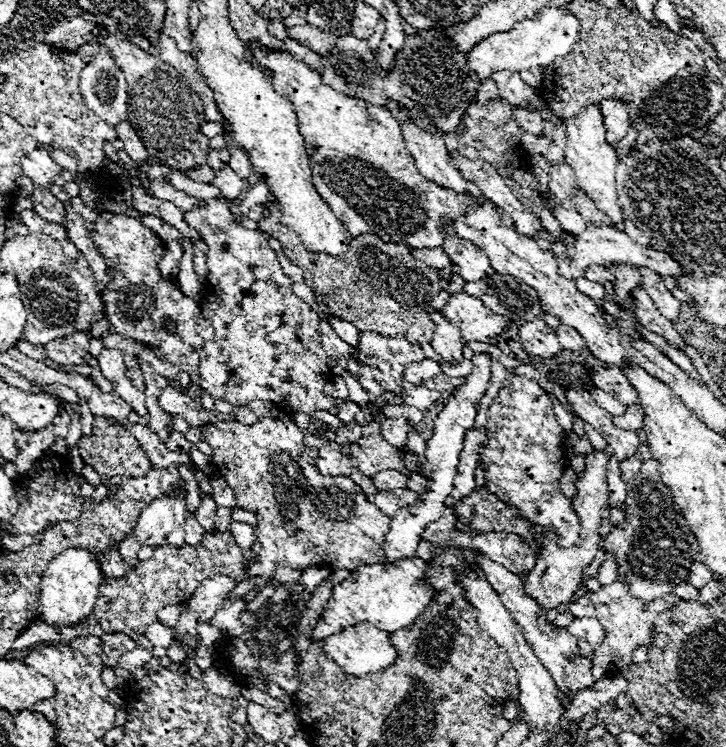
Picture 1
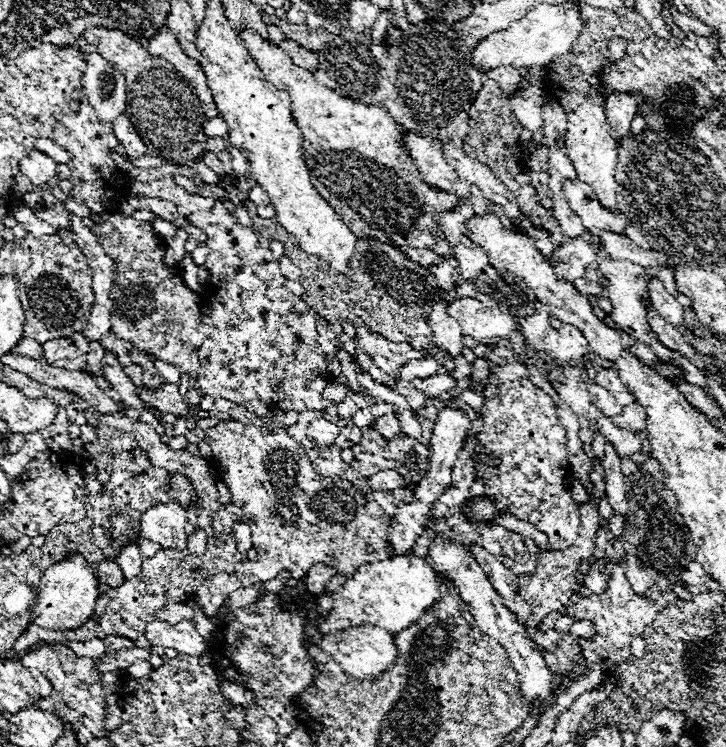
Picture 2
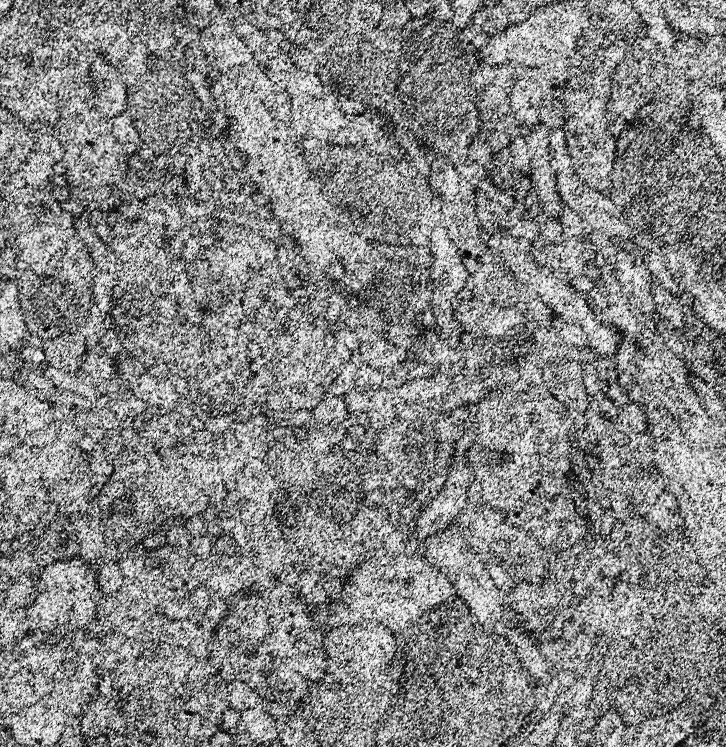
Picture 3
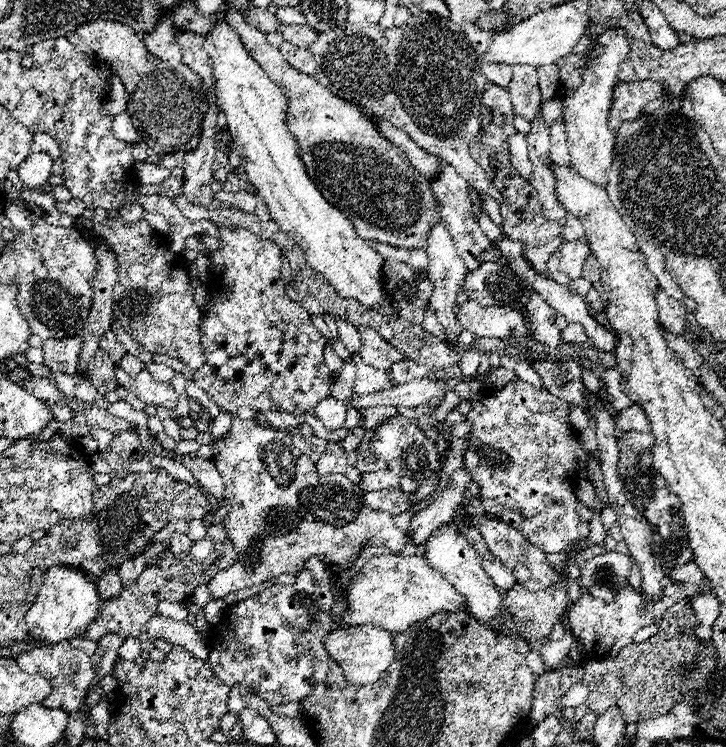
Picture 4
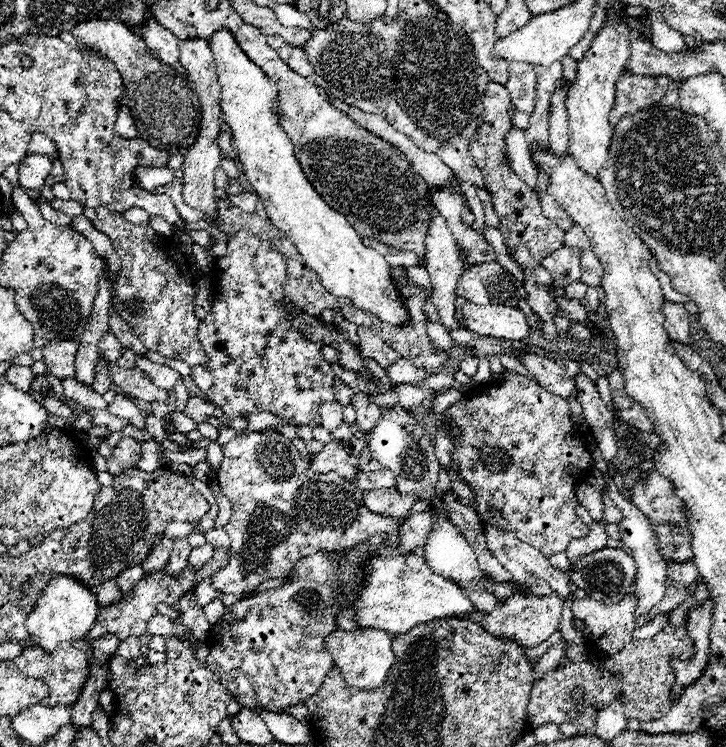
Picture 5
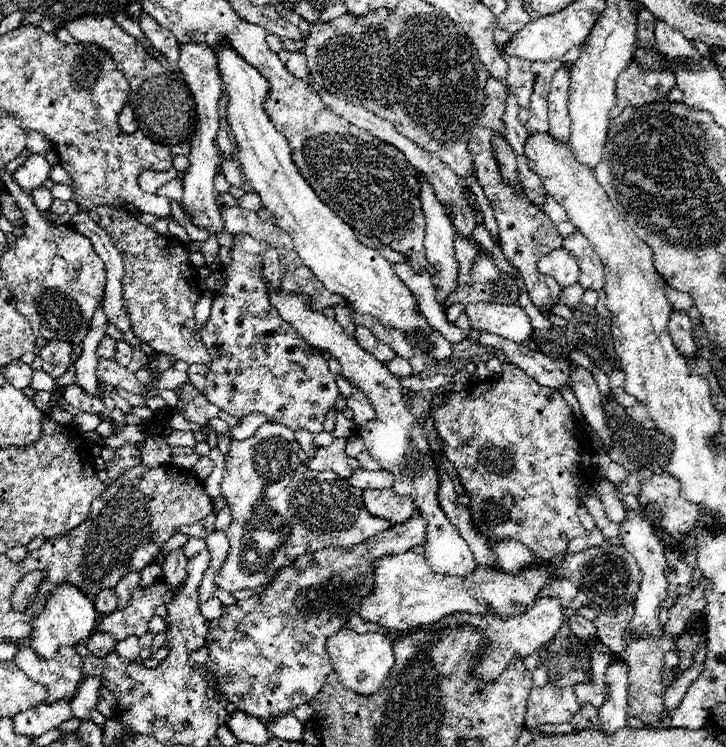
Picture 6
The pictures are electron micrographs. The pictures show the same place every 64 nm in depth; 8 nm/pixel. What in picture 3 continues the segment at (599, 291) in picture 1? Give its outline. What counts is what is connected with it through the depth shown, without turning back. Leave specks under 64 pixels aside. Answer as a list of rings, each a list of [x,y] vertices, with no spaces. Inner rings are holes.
[[[580,276],[580,278],[574,278],[574,280],[572,280],[572,286],[574,286],[576,290],[580,290],[580,292],[588,294],[588,292],[592,292],[592,290],[596,288],[596,282],[594,282],[592,278],[586,278],[586,276]]]

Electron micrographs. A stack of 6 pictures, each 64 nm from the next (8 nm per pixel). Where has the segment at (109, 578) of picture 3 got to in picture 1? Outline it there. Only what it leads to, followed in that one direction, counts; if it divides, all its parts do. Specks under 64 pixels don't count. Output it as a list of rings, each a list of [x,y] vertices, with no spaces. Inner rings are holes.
[[[110,550],[110,552],[102,554],[102,558],[100,558],[100,568],[102,568],[104,578],[122,578],[122,576],[126,574],[118,550]]]

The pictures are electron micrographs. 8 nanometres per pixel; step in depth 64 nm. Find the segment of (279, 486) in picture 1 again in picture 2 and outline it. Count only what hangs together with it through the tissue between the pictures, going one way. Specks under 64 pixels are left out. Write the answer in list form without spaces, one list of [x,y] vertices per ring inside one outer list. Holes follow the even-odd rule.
[[[275,415],[254,418],[248,424],[242,424],[238,420],[220,422],[218,426],[206,430],[206,442],[212,446],[212,464],[230,492],[230,504],[222,508],[224,512],[218,512],[218,522],[212,522],[212,528],[220,532],[232,532],[234,524],[252,522],[252,548],[256,550],[252,562],[242,562],[242,566],[236,566],[236,572],[232,574],[222,572],[210,576],[208,582],[204,582],[196,590],[196,600],[207,617],[215,617],[222,602],[234,590],[248,584],[272,580],[282,570],[288,570],[292,578],[300,580],[310,570],[310,566],[326,564],[336,568],[342,576],[352,576],[360,564],[370,562],[372,558],[384,560],[392,556],[386,540],[390,528],[388,514],[374,500],[366,500],[366,494],[360,492],[350,480],[332,480],[328,476],[320,476],[314,470],[312,460],[306,456],[304,448],[288,434],[288,430],[283,428],[281,423],[275,421]],[[154,620],[146,626],[144,634],[152,646],[176,648],[182,654],[198,658],[206,654],[206,642],[200,636],[200,632],[194,628],[192,620],[182,620],[178,624]]]

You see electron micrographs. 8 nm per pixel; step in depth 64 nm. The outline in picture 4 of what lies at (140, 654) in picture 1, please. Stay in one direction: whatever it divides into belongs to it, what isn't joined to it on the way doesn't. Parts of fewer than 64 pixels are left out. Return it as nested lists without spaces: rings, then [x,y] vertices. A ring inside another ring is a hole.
[[[126,638],[118,650],[118,656],[126,658],[126,660],[136,660],[138,654],[140,654],[140,640],[138,638]]]

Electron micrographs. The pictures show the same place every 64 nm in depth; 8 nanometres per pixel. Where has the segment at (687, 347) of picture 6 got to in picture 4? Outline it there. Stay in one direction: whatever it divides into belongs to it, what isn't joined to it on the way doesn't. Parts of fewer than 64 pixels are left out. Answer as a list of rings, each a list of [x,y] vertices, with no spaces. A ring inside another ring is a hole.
[[[662,290],[658,292],[656,300],[658,300],[660,316],[662,316],[662,326],[668,332],[676,332],[678,336],[682,336],[684,328],[686,328],[686,310],[684,310],[684,304],[680,300],[668,298]]]

